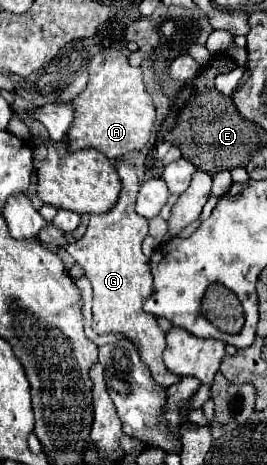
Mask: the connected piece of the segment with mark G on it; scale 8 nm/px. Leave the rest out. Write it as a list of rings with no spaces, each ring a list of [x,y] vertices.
[[[115,160],[115,168],[121,180],[121,192],[117,204],[113,206],[113,214],[93,214],[89,218],[89,226],[81,240],[73,244],[63,244],[63,248],[75,258],[75,262],[85,270],[93,286],[93,330],[97,334],[105,332],[121,332],[139,344],[141,360],[151,370],[153,378],[163,388],[169,388],[180,382],[181,376],[167,370],[163,364],[165,350],[165,332],[159,328],[157,318],[141,308],[143,298],[151,292],[151,268],[149,258],[143,254],[141,244],[147,234],[147,220],[135,212],[135,198],[139,190],[139,180],[135,174],[135,166],[125,160]]]

